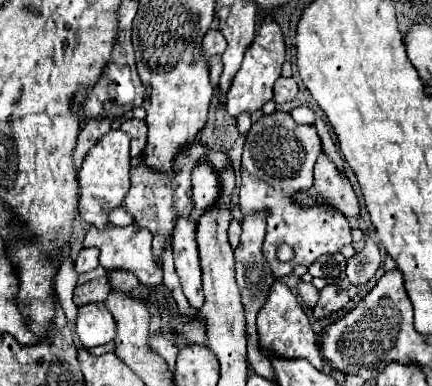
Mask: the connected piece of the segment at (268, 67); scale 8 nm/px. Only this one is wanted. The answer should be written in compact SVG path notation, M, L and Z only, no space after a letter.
M265 16L261 22L261 28L257 30L255 40L245 52L243 64L237 70L231 88L225 96L225 106L231 116L239 116L241 112L255 112L259 110L265 102L273 98L273 82L281 76L281 64L285 62L285 42L279 24L273 20L273 16Z

